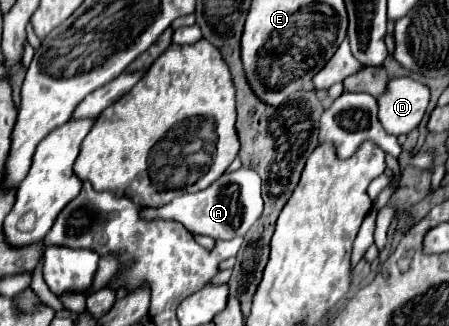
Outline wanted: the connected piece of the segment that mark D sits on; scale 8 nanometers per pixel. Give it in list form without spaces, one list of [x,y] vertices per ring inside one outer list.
[[[408,76],[392,78],[386,90],[376,98],[378,118],[388,134],[400,136],[412,132],[426,114],[430,90]]]

